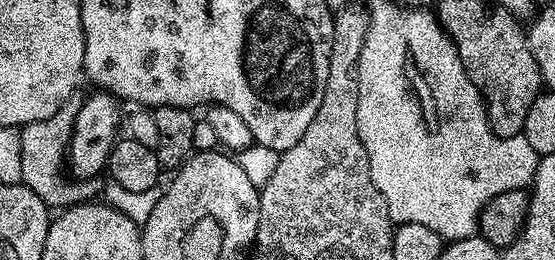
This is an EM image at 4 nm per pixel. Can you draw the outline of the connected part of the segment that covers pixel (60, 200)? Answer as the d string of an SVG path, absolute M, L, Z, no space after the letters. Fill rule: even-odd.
M74 94L51 118L43 118L39 122L31 122L20 129L21 133L21 153L17 161L21 171L21 183L26 184L39 198L48 204L50 209L64 210L73 207L74 204L83 204L94 199L98 195L99 184L93 178L77 178L73 184L60 184L57 175L63 172L63 165L67 160L69 150L69 139L75 126L77 111L81 108L82 97Z

